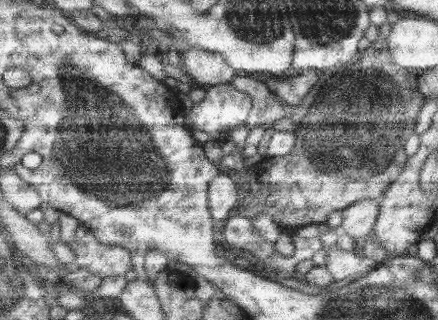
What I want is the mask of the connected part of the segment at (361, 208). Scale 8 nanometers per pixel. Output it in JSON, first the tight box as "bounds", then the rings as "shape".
{"bounds":[339,201,379,245],"shape":[[[357,201],[353,207],[347,207],[341,211],[341,227],[339,233],[353,239],[357,245],[361,245],[369,235],[373,235],[373,225],[379,213],[379,203],[375,201]]]}

